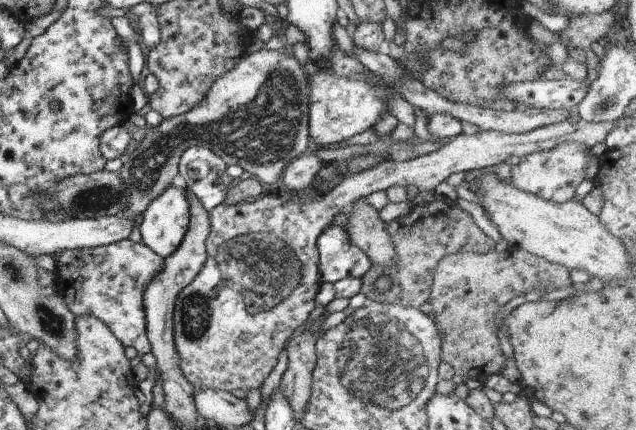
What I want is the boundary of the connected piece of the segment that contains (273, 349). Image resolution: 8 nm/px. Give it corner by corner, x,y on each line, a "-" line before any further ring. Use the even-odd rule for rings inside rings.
579,119
577,123
562,121
535,128
527,133
499,133
498,131
478,131
466,135
451,137
445,145
424,156
404,162
386,160
365,171
344,177
322,196
309,203
282,201
272,194
264,194
253,200
227,205
222,202
209,213
209,233
205,240
207,257
202,268
176,295
173,311
173,341
179,356
179,369
183,377
191,384
193,392
212,389
256,390
274,364
282,346
291,332
306,321
314,308
314,296
320,286
320,271
315,242
326,226
332,224
334,216
343,212
349,202
362,199
372,192
385,191
388,187
416,186
418,191
433,191
437,184
448,178
453,172
466,172
488,168
500,163
510,155
524,157
536,151
545,151
562,143
578,143
591,149
602,144
606,135
615,127
614,121
587,123

